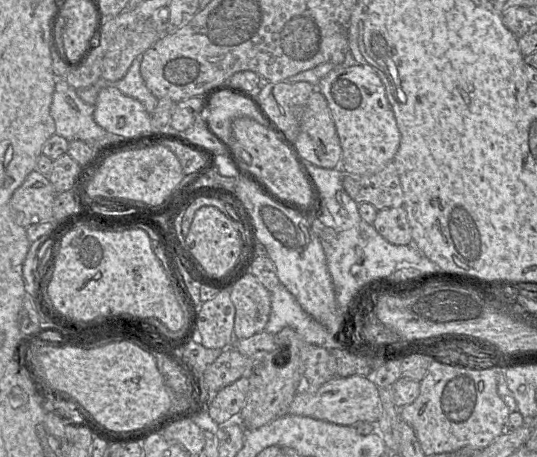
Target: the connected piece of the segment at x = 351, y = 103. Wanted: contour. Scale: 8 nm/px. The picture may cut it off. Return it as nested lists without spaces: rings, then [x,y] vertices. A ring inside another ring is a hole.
[[[363,65],[336,68],[315,86],[326,98],[342,148],[339,169],[344,174],[371,175],[393,161],[400,132],[379,76]]]

